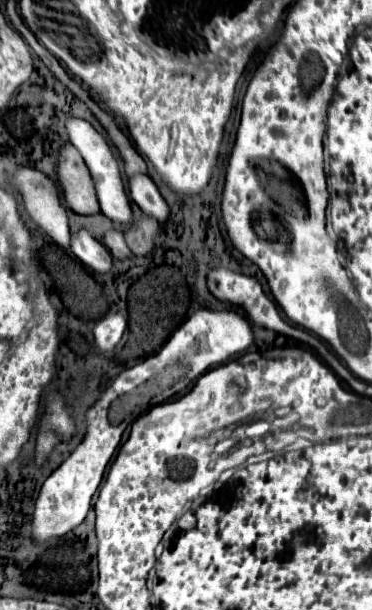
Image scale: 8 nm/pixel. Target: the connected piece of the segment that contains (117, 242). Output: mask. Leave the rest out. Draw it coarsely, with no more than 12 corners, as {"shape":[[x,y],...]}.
{"shape":[[121,231],[105,233],[105,245],[115,259],[131,259]]}

